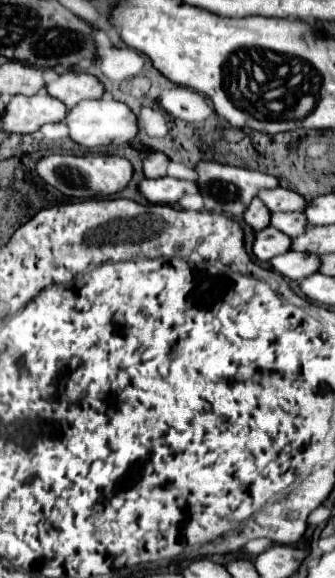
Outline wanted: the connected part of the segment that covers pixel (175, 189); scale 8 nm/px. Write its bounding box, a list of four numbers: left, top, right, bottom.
[139,176,197,204]

